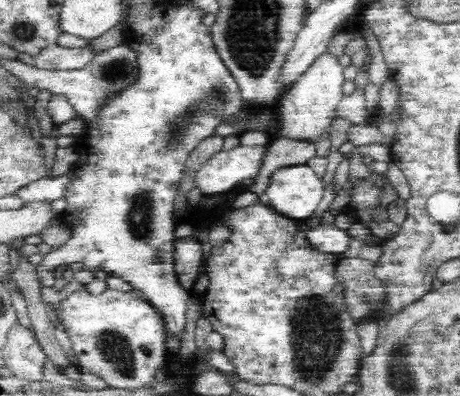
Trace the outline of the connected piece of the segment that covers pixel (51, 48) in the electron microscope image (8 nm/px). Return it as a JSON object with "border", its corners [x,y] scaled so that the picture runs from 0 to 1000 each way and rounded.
{"border":[[[109,109],[96,126],[65,141],[76,172],[96,179],[165,179],[185,172],[202,144],[193,119],[143,121],[126,109]]]}

